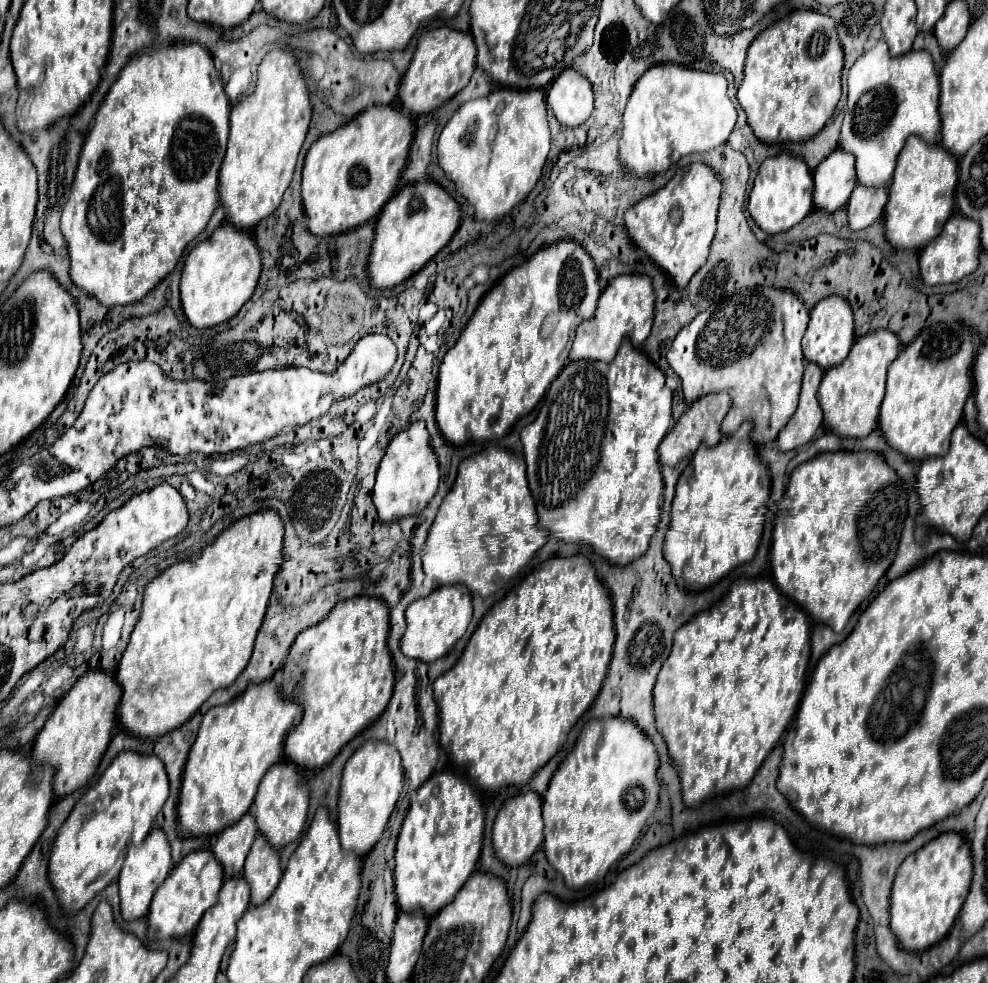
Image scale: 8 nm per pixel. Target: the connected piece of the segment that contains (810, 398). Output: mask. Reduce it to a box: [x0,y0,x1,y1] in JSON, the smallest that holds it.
[778,364,822,452]

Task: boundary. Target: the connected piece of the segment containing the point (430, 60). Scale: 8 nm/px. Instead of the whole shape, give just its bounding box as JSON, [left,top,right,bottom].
[398,26,476,116]

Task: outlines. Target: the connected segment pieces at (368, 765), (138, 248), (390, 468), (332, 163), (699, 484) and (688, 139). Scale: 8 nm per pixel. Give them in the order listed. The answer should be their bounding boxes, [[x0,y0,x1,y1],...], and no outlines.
[[338,740,404,856],[62,42,230,306],[372,422,440,522],[302,106,414,236],[664,422,770,590],[618,62,736,178]]

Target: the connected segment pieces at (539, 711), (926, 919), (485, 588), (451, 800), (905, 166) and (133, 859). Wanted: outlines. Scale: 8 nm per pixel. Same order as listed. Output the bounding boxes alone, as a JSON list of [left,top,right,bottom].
[[434,556,614,792],[890,832,972,952],[424,446,548,596],[394,772,484,918],[884,136,958,252],[118,830,172,922]]

